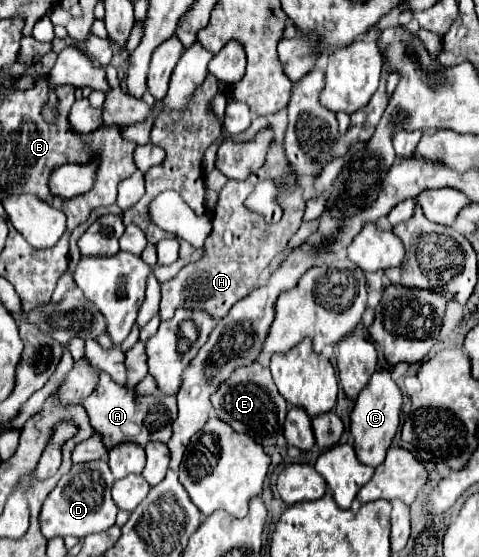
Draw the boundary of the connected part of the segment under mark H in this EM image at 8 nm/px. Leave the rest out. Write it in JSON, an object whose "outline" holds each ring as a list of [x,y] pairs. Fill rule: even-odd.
{"outline":[[[274,139],[268,147],[266,161],[258,171],[254,171],[244,181],[226,183],[216,203],[216,211],[212,217],[214,229],[206,237],[204,255],[196,263],[182,267],[174,279],[162,283],[162,301],[160,301],[162,319],[172,319],[174,311],[180,307],[202,309],[212,317],[222,319],[236,301],[244,299],[260,283],[262,273],[266,271],[270,261],[286,247],[288,239],[298,231],[302,223],[306,199],[304,199],[304,191],[296,185],[296,179],[298,177],[294,175],[290,163],[286,163],[282,145]],[[264,179],[274,179],[274,183],[286,187],[286,191],[278,195],[278,205],[282,207],[282,219],[278,223],[266,223],[262,215],[250,211],[244,205],[246,197],[250,195],[250,191],[254,191],[256,183]]]}

